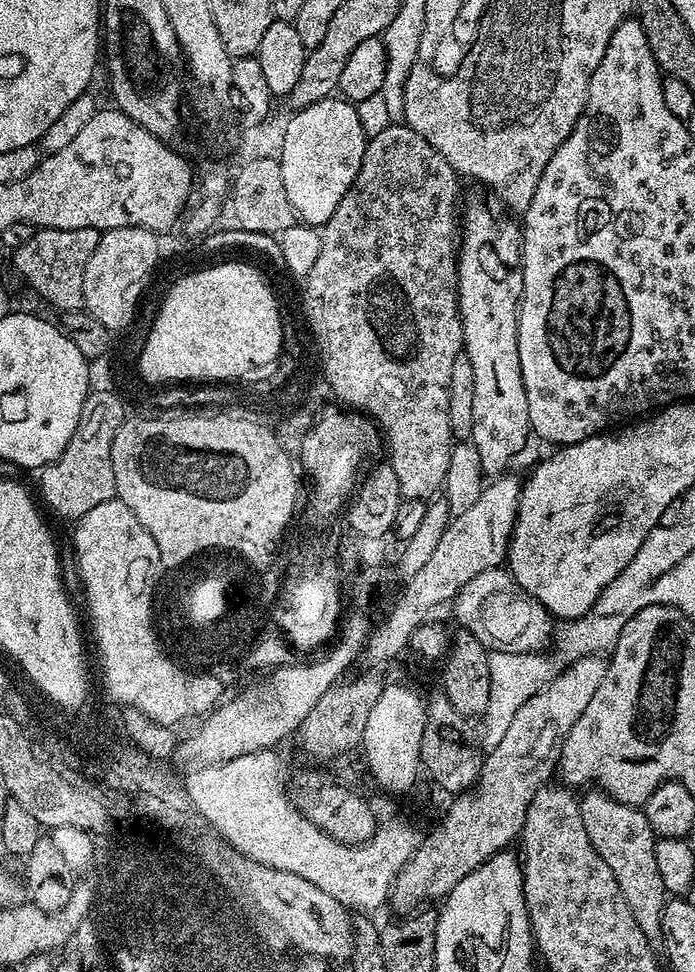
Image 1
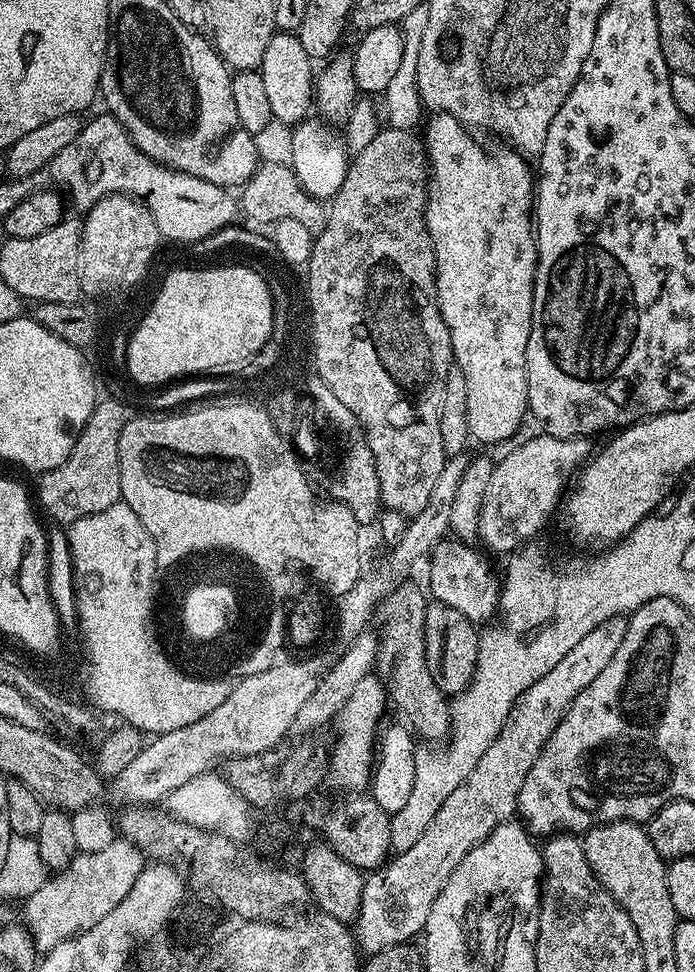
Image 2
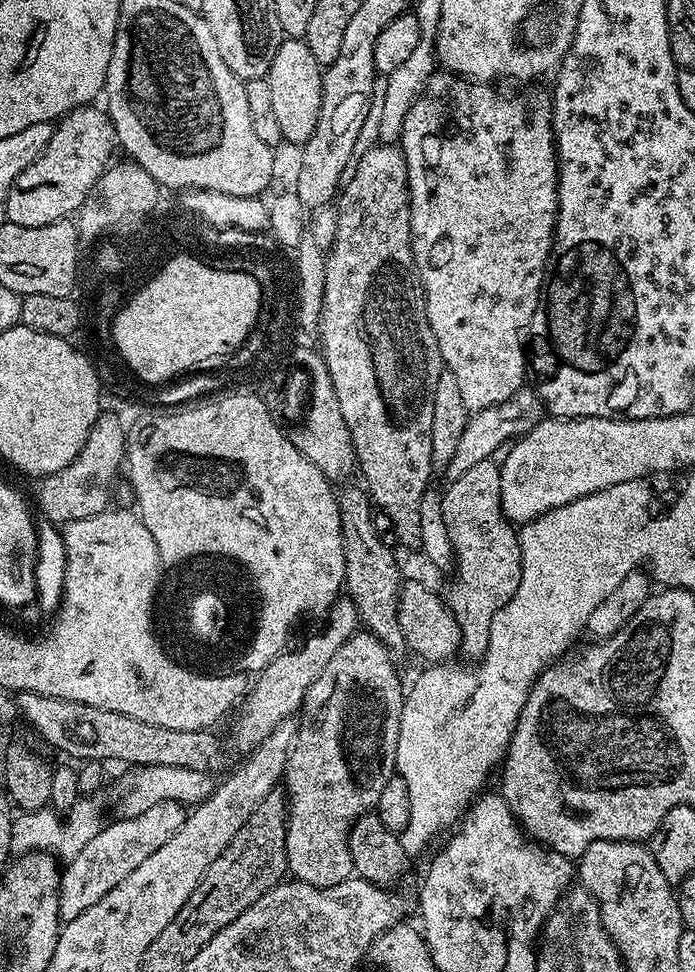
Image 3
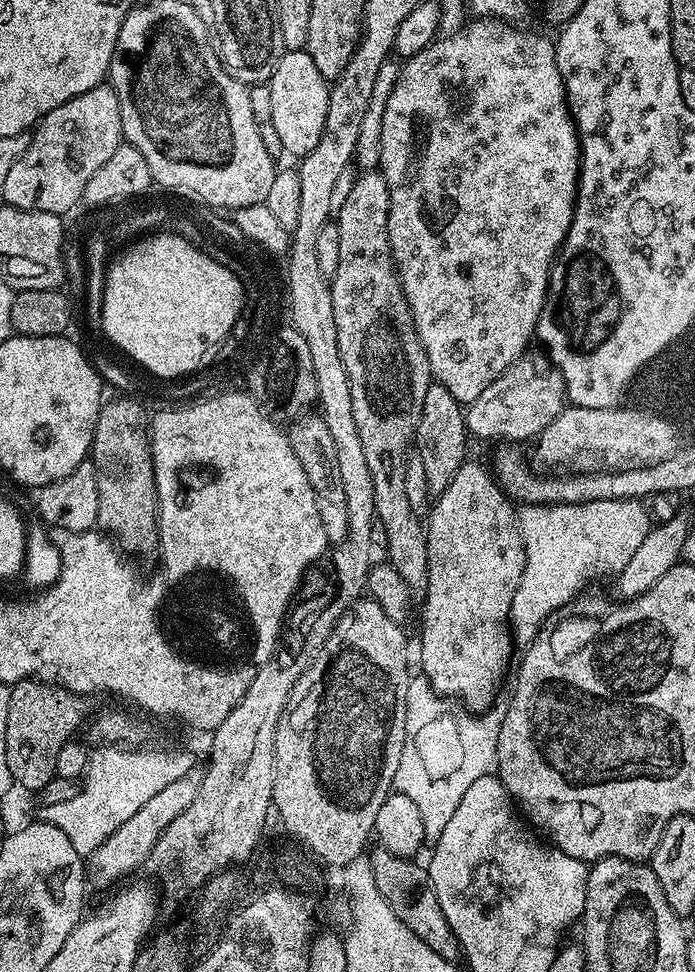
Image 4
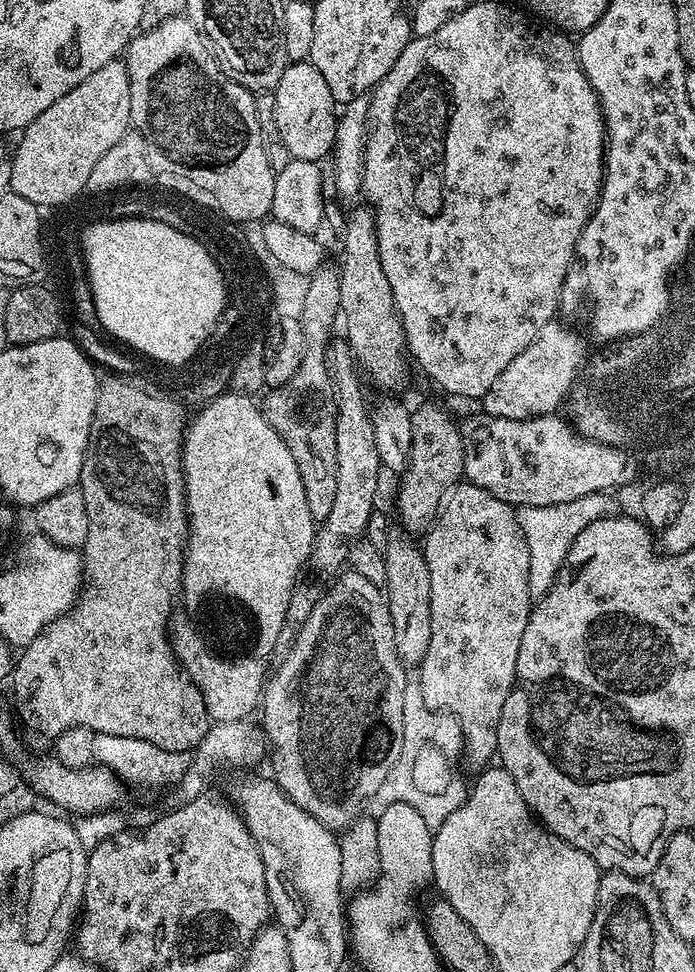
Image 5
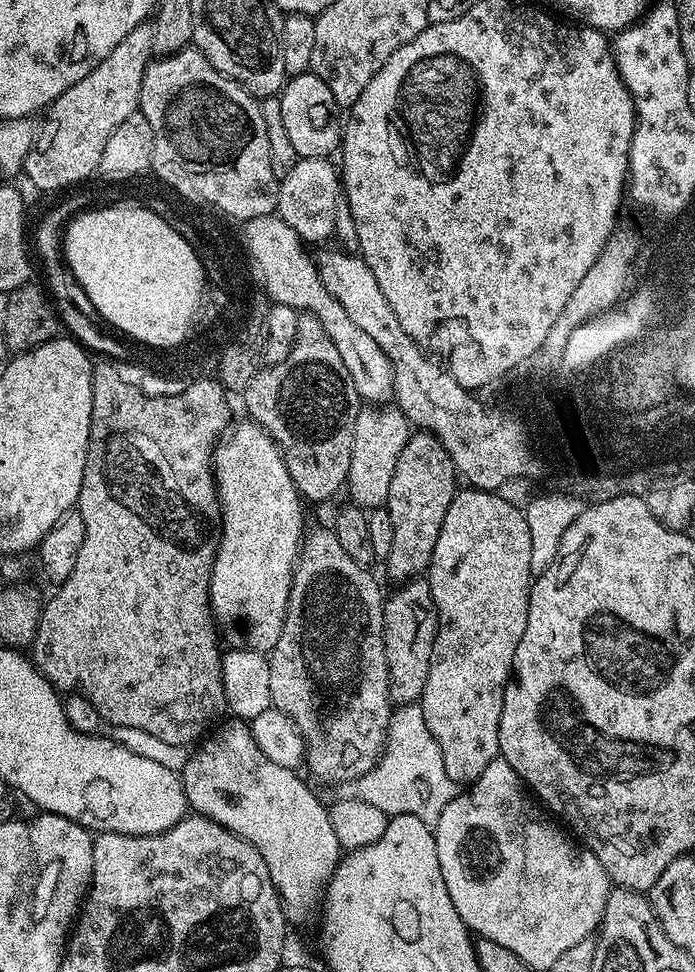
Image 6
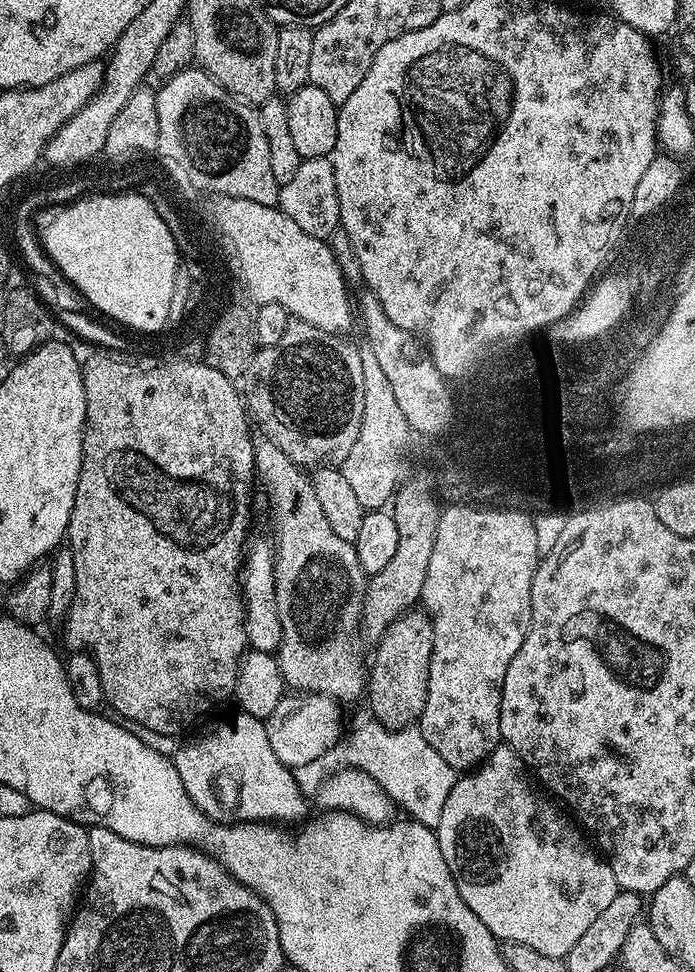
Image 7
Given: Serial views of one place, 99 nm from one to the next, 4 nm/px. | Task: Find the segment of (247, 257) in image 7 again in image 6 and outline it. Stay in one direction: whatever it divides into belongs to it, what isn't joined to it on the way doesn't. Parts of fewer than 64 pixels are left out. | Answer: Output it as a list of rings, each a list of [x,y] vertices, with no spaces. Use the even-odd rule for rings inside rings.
[[[276,214],[244,222],[248,230],[252,265],[256,276],[260,277],[260,284],[269,301],[297,310],[306,310],[307,315],[316,316],[318,322],[322,322],[330,342],[338,346],[338,354],[342,354],[342,363],[346,365],[346,370],[350,370],[350,378],[354,378],[354,386],[361,401],[372,406],[387,405],[394,396],[394,378],[386,354],[382,354],[378,342],[374,342],[374,338],[370,338],[370,334],[362,330],[362,326],[354,326],[350,314],[346,314],[346,310],[342,310],[340,303],[322,286],[315,259],[304,253],[305,245],[300,236],[294,234],[294,230],[290,230],[290,226],[286,226],[286,222]]]

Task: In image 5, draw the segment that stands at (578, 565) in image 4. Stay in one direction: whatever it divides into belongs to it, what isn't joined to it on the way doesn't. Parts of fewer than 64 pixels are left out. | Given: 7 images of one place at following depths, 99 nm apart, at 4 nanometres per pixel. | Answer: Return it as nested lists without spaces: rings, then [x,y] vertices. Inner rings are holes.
[[[595,492],[586,494],[586,498],[574,498],[574,502],[562,502],[558,506],[530,506],[519,509],[520,529],[526,538],[526,550],[530,550],[528,585],[533,598],[542,597],[550,590],[576,535],[590,522],[600,520],[613,511],[612,498],[611,495]]]

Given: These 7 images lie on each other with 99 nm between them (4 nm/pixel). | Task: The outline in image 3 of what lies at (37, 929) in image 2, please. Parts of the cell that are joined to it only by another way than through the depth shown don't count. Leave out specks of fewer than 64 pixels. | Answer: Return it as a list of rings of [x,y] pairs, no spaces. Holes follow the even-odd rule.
[[[167,800],[142,810],[142,814],[124,816],[97,830],[94,838],[90,838],[90,842],[86,842],[86,846],[82,846],[82,850],[78,850],[78,854],[73,860],[67,861],[63,869],[60,877],[61,921],[78,918],[82,910],[90,910],[94,902],[106,898],[106,894],[110,894],[110,890],[114,890],[122,878],[138,870],[138,866],[142,866],[142,862],[146,862],[146,858],[150,858],[158,846],[170,842],[170,838],[178,834],[185,815],[185,805]]]

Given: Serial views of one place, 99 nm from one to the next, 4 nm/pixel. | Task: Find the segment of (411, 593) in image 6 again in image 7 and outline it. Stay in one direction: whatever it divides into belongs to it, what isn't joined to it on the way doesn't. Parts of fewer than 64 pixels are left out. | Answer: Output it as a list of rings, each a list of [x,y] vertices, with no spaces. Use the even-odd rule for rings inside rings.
[[[409,610],[402,613],[392,623],[383,636],[379,637],[376,653],[370,656],[368,670],[368,687],[366,701],[371,719],[377,720],[387,728],[410,728],[419,721],[422,710],[426,706],[426,690],[430,686],[430,654],[434,646],[434,630],[432,619],[423,610]]]

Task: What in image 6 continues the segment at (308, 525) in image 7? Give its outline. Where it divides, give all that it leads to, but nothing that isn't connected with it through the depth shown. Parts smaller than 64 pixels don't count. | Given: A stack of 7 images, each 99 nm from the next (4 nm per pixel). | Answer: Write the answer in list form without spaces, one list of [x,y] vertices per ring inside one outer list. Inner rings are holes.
[[[328,528],[307,529],[300,546],[300,555],[296,557],[296,569],[292,572],[292,585],[290,586],[290,598],[286,606],[286,618],[282,626],[282,634],[278,634],[278,642],[272,647],[268,656],[270,666],[270,698],[272,707],[277,708],[295,724],[304,740],[304,760],[306,768],[313,772],[324,784],[344,784],[365,776],[380,760],[384,752],[384,743],[388,737],[390,718],[394,711],[394,705],[390,698],[390,674],[386,666],[386,650],[384,649],[384,602],[385,593],[380,593],[380,584],[368,573],[369,569],[363,564],[354,562],[346,550],[342,550],[338,543],[335,531]]]

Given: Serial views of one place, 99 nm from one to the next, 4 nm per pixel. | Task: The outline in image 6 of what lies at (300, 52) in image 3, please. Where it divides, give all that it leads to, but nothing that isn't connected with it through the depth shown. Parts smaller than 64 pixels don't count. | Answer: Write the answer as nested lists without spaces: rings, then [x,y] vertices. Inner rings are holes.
[[[309,70],[301,76],[291,77],[278,95],[282,106],[282,122],[286,126],[286,135],[290,137],[297,157],[331,157],[339,149],[342,139],[342,109],[334,102],[330,86],[326,86],[322,78],[318,78]]]

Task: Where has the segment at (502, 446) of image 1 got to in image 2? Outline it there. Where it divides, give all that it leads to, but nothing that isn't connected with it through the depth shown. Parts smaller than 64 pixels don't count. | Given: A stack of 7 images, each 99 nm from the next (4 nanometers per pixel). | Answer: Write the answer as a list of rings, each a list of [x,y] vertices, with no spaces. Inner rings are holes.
[[[437,112],[431,117],[433,120],[429,122],[428,129],[422,132],[422,139],[424,147],[428,154],[428,171],[430,173],[428,178],[428,201],[424,207],[424,221],[428,227],[428,233],[432,239],[432,249],[434,250],[434,258],[436,259],[436,301],[440,307],[442,314],[442,322],[446,322],[446,330],[450,330],[450,346],[452,347],[452,358],[455,367],[462,370],[462,374],[466,374],[466,406],[468,407],[468,434],[473,441],[476,440],[480,444],[500,444],[503,440],[508,440],[520,428],[520,423],[523,422],[524,416],[529,415],[528,411],[528,375],[526,374],[526,346],[530,338],[530,330],[532,329],[532,307],[534,306],[534,282],[536,281],[536,229],[534,227],[534,172],[528,169],[529,161],[525,159],[521,153],[513,150],[508,146],[500,146],[496,153],[491,156],[478,141],[475,140],[473,133],[465,128],[460,123],[458,118],[454,118],[448,112]]]

